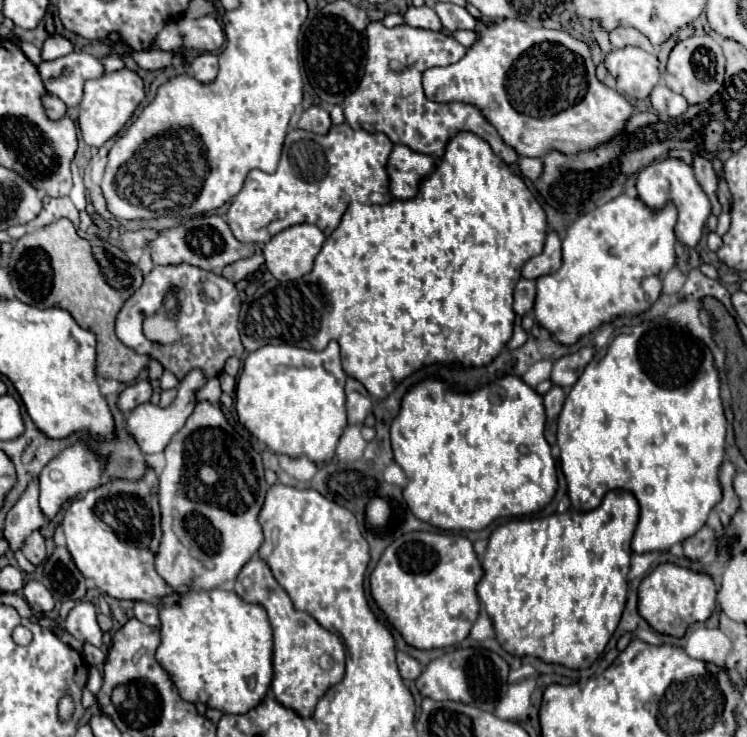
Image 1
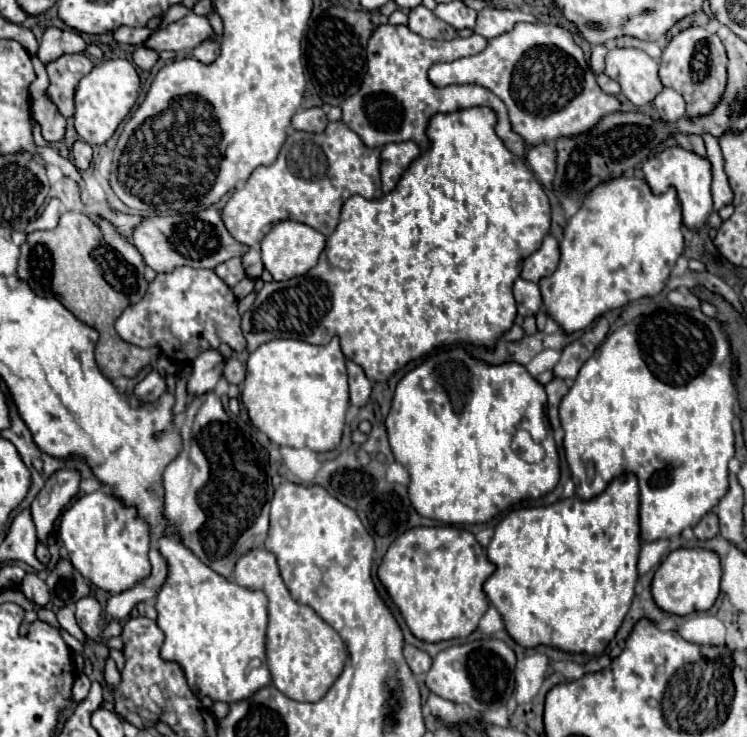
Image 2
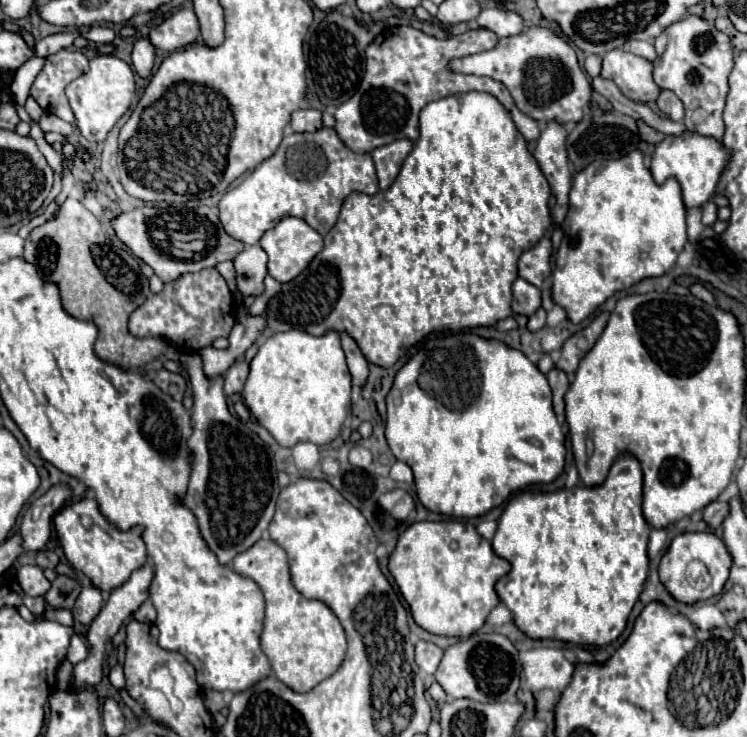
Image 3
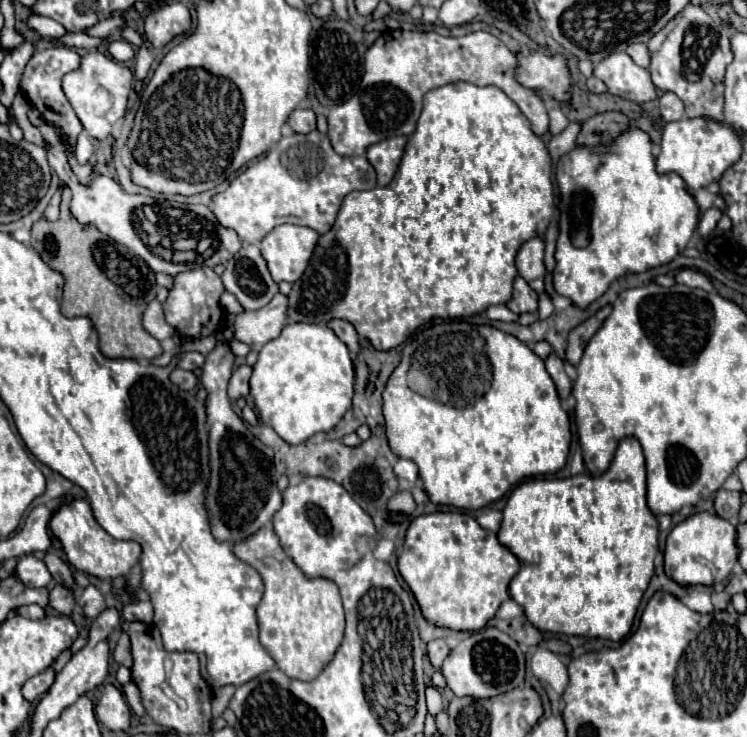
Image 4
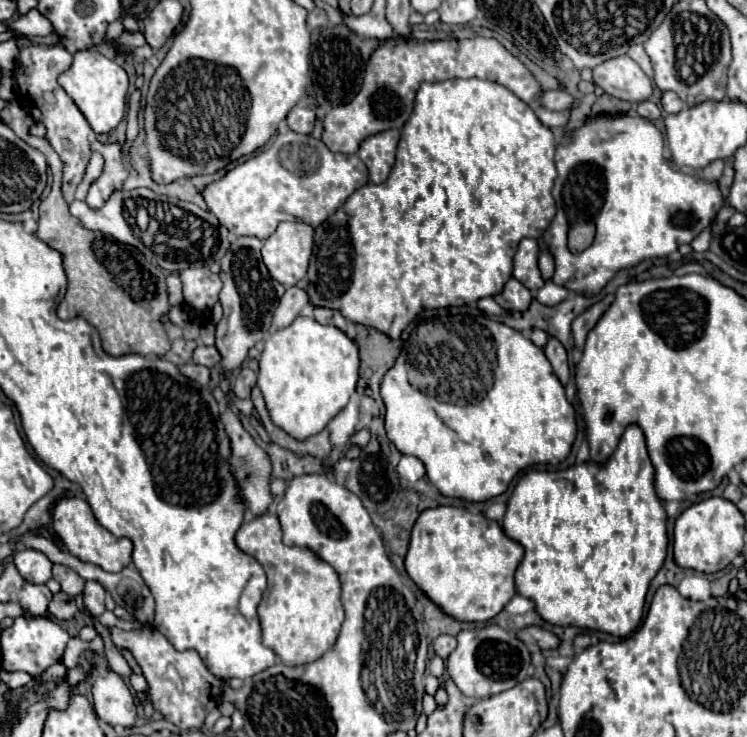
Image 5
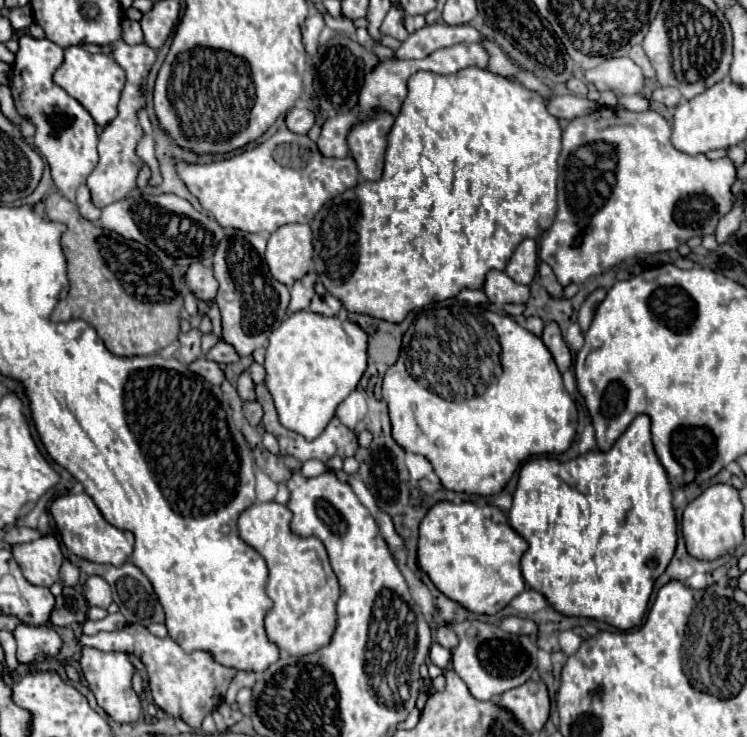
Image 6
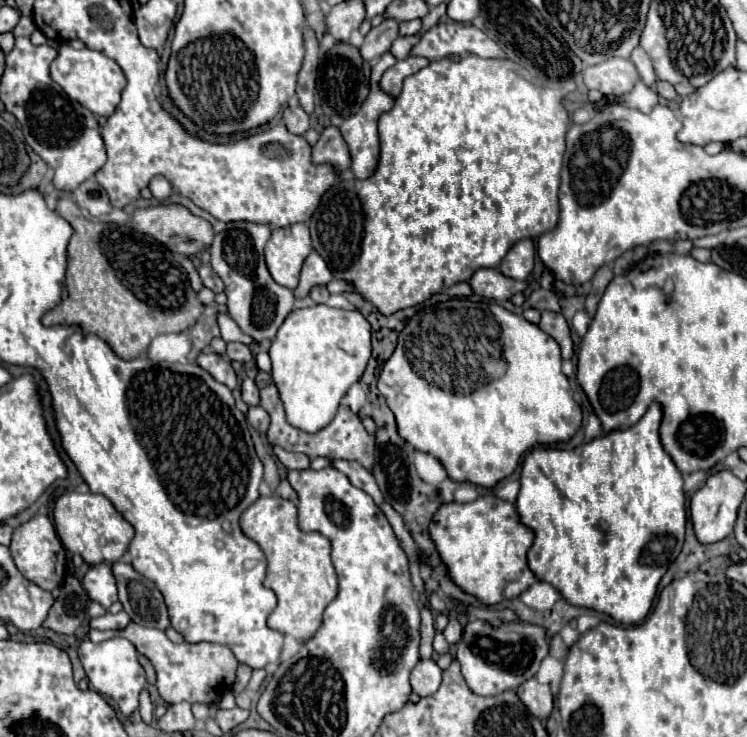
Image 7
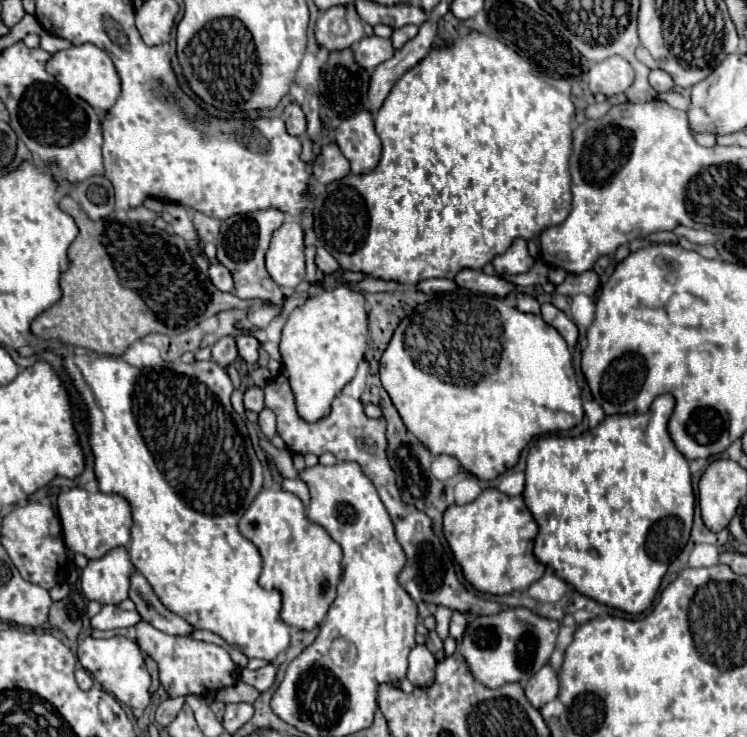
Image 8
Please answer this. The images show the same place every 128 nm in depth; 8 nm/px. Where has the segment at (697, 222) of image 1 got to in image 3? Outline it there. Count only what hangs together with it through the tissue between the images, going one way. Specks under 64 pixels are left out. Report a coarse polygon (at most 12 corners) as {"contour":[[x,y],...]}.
{"contour":[[686,130],[652,154],[656,184],[676,178],[684,206],[714,196],[730,154]]}

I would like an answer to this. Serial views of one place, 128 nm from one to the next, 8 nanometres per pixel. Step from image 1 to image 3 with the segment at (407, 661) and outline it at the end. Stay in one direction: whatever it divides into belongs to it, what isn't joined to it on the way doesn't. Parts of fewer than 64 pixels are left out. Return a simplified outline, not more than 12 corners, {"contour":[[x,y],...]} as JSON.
{"contour":[[416,642],[416,664],[434,674],[442,650],[430,642]]}

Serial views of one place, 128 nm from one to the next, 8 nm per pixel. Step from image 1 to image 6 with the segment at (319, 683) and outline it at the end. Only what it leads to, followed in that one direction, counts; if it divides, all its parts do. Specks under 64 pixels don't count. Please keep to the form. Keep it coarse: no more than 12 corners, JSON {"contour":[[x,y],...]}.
{"contour":[[254,504],[240,538],[268,564],[266,634],[290,656],[336,630],[336,574],[292,512]]}

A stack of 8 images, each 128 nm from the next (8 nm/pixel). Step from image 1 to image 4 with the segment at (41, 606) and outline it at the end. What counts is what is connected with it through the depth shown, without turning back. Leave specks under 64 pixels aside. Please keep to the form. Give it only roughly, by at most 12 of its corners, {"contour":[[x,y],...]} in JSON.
{"contour":[[34,556],[18,560],[16,576],[32,588],[52,580],[46,564]]}

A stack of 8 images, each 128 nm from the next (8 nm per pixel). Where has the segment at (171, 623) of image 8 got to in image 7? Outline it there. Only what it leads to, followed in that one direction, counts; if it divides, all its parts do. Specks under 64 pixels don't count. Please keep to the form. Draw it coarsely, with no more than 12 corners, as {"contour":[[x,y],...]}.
{"contour":[[114,562],[118,600],[132,622],[170,626],[162,594],[132,564]]}

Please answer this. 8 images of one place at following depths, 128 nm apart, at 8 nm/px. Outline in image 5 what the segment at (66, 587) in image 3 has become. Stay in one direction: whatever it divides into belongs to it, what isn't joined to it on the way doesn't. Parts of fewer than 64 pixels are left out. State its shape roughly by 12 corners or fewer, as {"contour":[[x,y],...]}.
{"contour":[[64,592],[54,594],[48,612],[56,620],[72,620],[76,600]]}

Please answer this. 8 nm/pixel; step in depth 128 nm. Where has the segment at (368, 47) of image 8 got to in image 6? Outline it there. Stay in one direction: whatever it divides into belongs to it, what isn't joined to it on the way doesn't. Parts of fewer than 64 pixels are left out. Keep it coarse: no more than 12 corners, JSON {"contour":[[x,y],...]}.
{"contour":[[392,6],[382,22],[382,34],[404,42],[404,8]]}

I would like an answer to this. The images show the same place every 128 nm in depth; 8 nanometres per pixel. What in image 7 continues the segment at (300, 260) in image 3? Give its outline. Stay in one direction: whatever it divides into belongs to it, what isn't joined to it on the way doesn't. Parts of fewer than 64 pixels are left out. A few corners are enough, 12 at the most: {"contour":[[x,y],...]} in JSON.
{"contour":[[306,224],[272,230],[264,250],[272,278],[298,286],[310,252]]}

